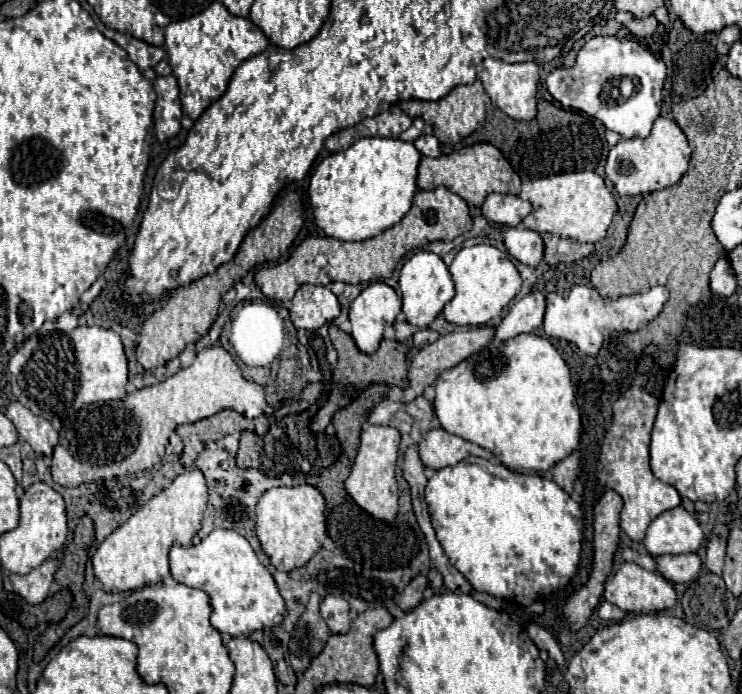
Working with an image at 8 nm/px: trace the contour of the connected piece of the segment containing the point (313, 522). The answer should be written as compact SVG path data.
M279 486L267 490L257 502L257 520L255 520L255 534L263 552L269 556L271 564L281 570L289 572L301 568L311 556L321 548L323 538L327 536L325 528L325 500L321 492L313 486Z

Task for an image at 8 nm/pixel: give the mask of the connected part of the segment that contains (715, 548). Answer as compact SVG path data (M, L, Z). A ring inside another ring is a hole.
M711 536L707 542L707 554L705 554L705 568L717 576L721 576L723 568L723 558L725 558L725 542L721 538Z

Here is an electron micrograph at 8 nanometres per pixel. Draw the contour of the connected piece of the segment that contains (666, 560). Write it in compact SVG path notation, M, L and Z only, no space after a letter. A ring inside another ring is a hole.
M665 554L657 556L655 562L657 562L657 572L673 584L685 584L697 578L701 570L701 560L697 554Z

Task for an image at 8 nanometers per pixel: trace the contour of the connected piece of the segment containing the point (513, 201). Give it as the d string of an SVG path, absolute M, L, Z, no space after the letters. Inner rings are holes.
M489 194L481 206L483 216L489 222L517 226L521 220L531 212L531 204L523 202L519 196L513 194Z

